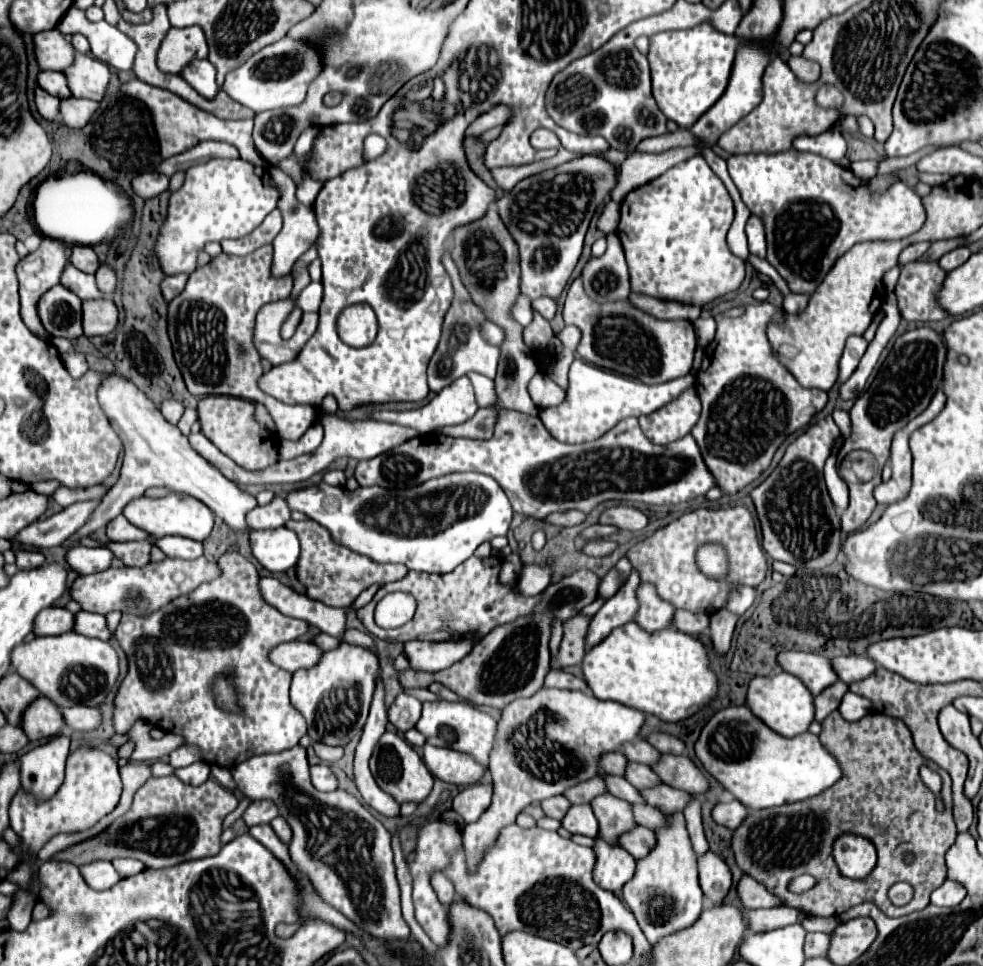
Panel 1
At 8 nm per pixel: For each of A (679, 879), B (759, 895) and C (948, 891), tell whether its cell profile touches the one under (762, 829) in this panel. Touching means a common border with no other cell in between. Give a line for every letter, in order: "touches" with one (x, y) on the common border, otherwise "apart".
A: apart
B: touches (766, 887)
C: touches (935, 889)

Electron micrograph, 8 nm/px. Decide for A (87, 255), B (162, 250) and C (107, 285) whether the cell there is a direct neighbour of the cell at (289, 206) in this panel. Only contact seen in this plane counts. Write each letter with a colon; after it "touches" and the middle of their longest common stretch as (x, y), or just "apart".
A: apart
B: touches (277, 186)
C: apart

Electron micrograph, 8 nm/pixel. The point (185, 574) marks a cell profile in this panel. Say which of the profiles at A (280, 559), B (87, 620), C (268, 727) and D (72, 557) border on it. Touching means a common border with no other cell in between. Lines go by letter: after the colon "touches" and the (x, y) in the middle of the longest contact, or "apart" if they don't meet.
A: apart
B: touches (93, 612)
C: touches (175, 597)
D: touches (96, 572)

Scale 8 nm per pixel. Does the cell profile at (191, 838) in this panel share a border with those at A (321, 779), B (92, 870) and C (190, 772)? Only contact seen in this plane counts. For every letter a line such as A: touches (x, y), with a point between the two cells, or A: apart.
A: apart
B: touches (95, 861)
C: touches (189, 784)

